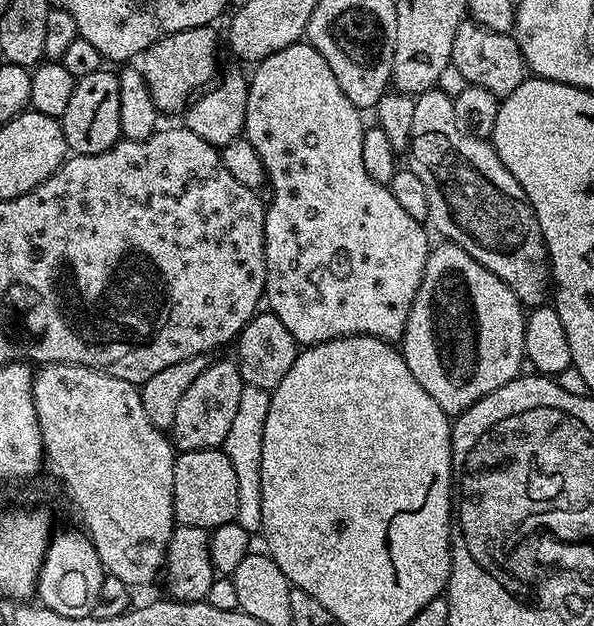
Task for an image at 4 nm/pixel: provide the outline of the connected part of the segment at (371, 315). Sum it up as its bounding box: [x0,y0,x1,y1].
[243,40,429,348]

